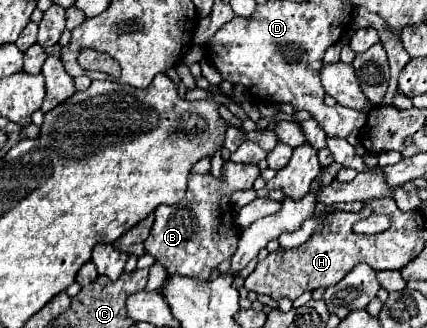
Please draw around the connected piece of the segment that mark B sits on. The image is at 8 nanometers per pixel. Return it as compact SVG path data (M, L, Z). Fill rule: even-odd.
M230 161L224 163L224 181L212 175L190 173L184 201L156 209L156 219L146 239L146 253L154 255L156 261L168 269L168 275L184 275L198 281L208 279L212 269L224 259L230 259L238 245L240 227L234 225L230 195L238 189L252 189L256 177L258 165Z

